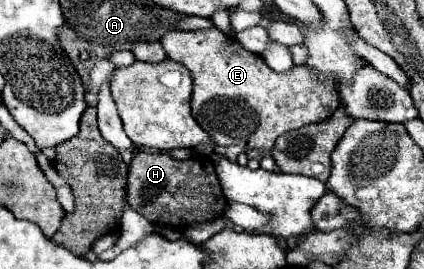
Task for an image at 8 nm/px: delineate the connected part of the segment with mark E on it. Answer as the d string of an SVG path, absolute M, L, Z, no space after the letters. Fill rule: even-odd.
M210 27L204 31L168 31L162 37L162 47L172 61L186 65L186 69L190 71L194 81L192 115L220 147L240 145L244 151L258 149L262 151L262 155L268 155L274 147L276 137L310 123L320 123L340 107L334 81L320 81L318 75L314 75L316 71L308 65L294 65L286 73L276 73L262 61L260 55L246 51L234 37L224 35L218 27Z

